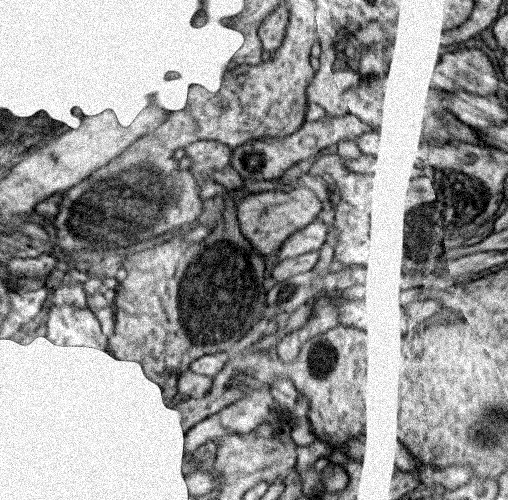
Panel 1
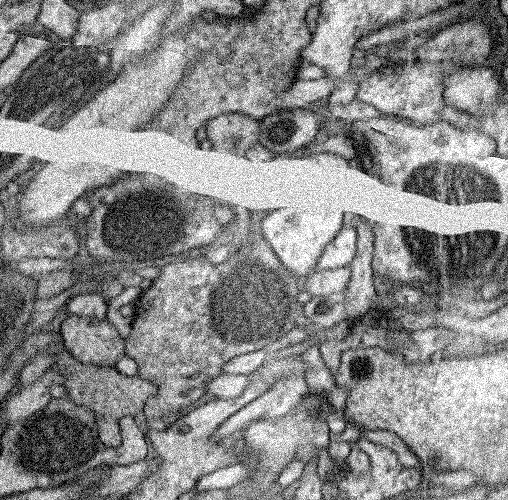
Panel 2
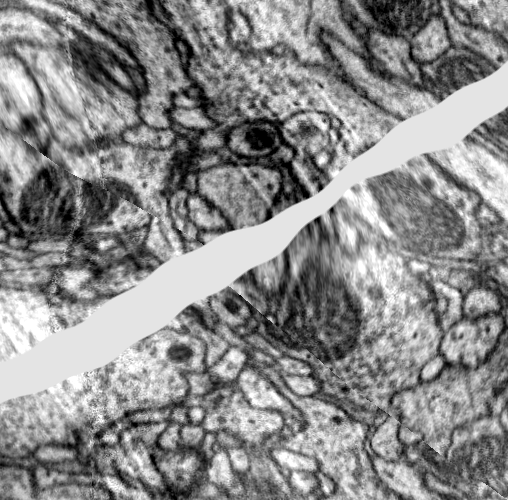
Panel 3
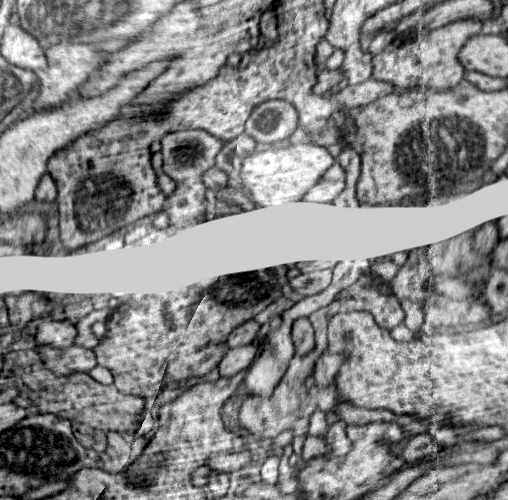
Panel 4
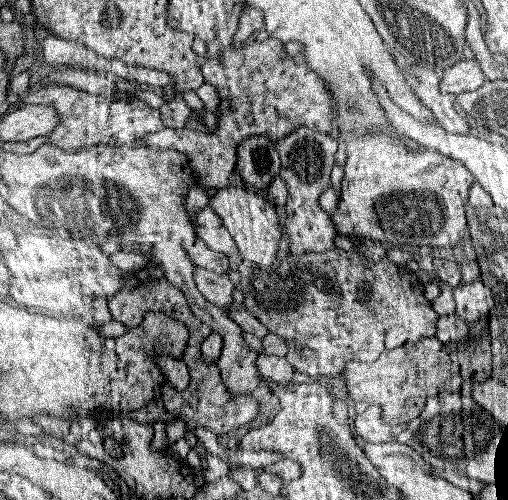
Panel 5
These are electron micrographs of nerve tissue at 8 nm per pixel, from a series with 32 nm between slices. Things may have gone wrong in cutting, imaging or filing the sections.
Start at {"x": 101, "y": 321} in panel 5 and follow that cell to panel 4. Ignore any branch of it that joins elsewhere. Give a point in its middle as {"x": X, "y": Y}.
{"x": 415, "y": 317}

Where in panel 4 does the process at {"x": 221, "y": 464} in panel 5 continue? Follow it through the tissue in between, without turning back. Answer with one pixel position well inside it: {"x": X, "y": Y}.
{"x": 269, "y": 472}

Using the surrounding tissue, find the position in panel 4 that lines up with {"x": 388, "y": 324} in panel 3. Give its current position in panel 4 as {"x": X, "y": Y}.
{"x": 156, "y": 331}

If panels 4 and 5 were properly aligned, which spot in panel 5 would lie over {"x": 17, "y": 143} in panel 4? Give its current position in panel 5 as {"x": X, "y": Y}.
{"x": 493, "y": 156}

